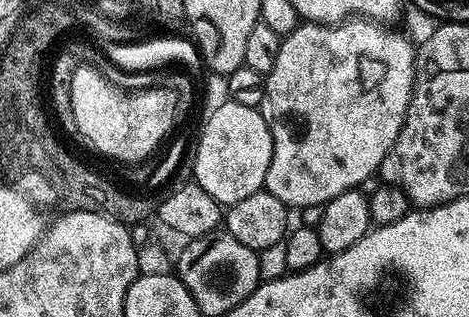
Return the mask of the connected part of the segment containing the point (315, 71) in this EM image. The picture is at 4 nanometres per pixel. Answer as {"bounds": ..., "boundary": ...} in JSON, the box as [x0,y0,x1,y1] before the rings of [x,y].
{"bounds":[259,19,418,206],"boundary":[[[346,19],[336,23],[301,23],[298,24],[296,31],[282,40],[279,59],[275,59],[275,67],[265,78],[265,98],[259,108],[273,140],[273,154],[265,176],[264,188],[268,193],[280,199],[285,206],[326,205],[328,201],[335,199],[335,195],[348,189],[364,186],[364,181],[372,173],[376,174],[380,170],[383,159],[391,151],[405,122],[409,100],[413,98],[413,87],[417,79],[418,50],[403,34],[396,33],[393,29],[384,29],[381,25],[384,24],[373,19]]]}

